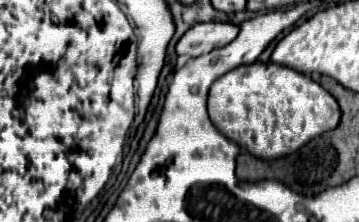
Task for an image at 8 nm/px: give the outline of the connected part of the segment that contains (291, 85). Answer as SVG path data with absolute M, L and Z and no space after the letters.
M253 63L219 77L211 85L207 109L211 123L257 159L291 155L341 121L341 109L331 93L311 77L275 63Z

